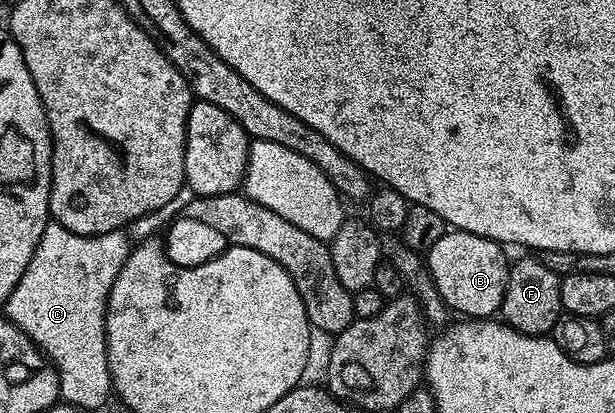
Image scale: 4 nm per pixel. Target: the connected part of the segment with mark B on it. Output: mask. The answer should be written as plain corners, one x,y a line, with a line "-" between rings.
446,229
439,240
427,251
427,267
439,296
448,309
466,319
493,318
503,304
511,263
505,258
502,243
475,236
466,230

